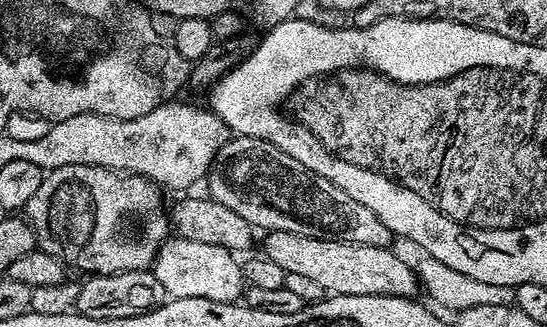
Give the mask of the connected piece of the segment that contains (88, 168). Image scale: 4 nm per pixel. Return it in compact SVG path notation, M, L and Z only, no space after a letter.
M93 164L61 165L44 174L37 193L29 197L25 218L33 229L38 250L57 257L68 268L87 271L83 273L88 276L146 271L169 238L169 215L165 207L163 211L163 199L159 193L160 185L145 176Z

